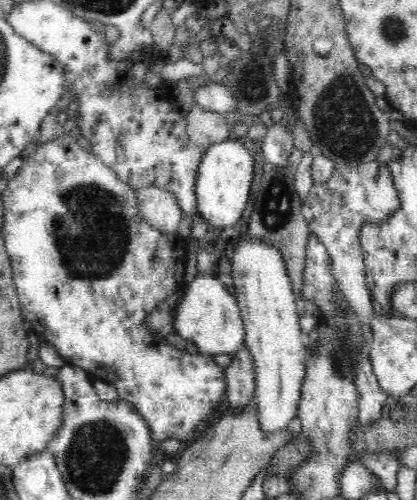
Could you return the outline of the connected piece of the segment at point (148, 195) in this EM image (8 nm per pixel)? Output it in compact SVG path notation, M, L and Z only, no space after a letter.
M147 186L136 190L136 194L137 207L143 218L161 232L177 232L184 213L172 193L160 187Z

